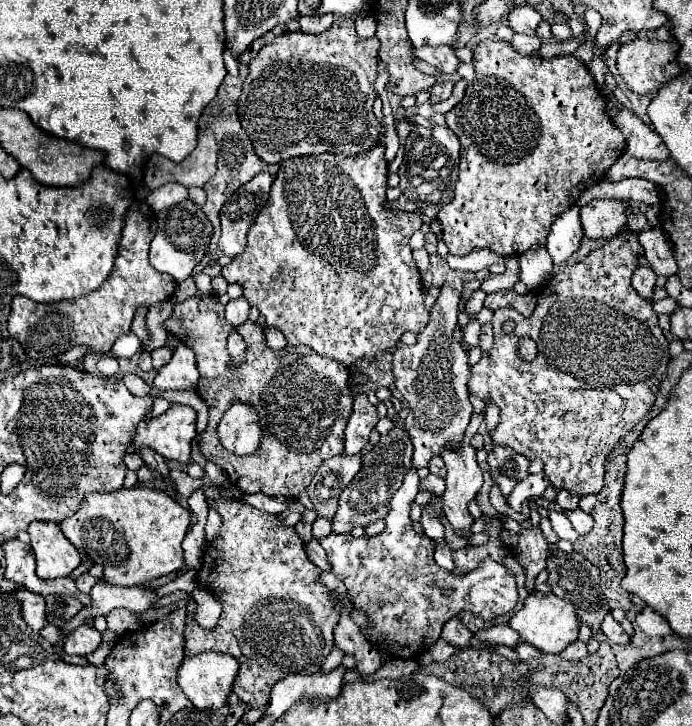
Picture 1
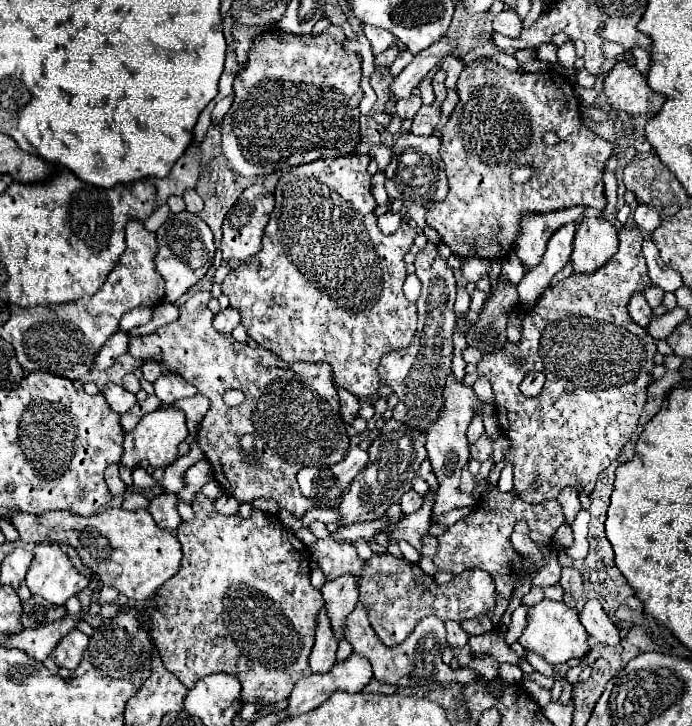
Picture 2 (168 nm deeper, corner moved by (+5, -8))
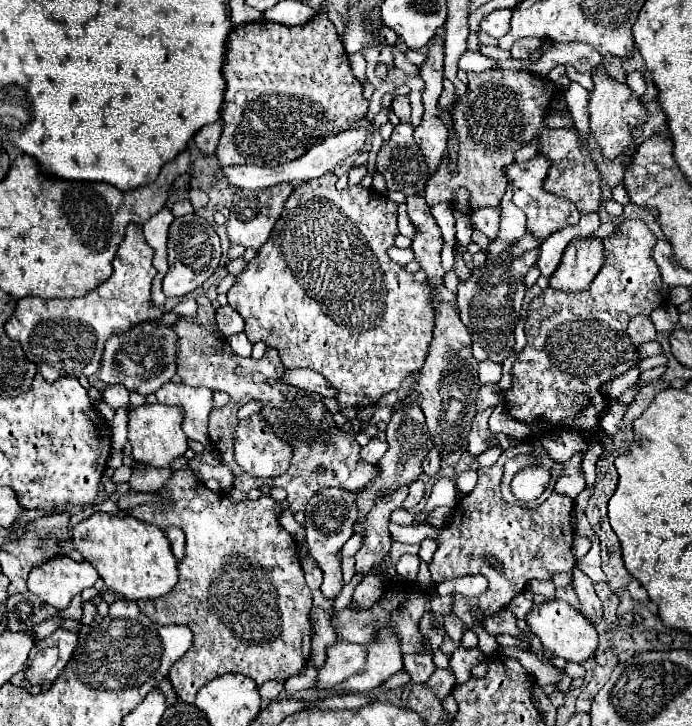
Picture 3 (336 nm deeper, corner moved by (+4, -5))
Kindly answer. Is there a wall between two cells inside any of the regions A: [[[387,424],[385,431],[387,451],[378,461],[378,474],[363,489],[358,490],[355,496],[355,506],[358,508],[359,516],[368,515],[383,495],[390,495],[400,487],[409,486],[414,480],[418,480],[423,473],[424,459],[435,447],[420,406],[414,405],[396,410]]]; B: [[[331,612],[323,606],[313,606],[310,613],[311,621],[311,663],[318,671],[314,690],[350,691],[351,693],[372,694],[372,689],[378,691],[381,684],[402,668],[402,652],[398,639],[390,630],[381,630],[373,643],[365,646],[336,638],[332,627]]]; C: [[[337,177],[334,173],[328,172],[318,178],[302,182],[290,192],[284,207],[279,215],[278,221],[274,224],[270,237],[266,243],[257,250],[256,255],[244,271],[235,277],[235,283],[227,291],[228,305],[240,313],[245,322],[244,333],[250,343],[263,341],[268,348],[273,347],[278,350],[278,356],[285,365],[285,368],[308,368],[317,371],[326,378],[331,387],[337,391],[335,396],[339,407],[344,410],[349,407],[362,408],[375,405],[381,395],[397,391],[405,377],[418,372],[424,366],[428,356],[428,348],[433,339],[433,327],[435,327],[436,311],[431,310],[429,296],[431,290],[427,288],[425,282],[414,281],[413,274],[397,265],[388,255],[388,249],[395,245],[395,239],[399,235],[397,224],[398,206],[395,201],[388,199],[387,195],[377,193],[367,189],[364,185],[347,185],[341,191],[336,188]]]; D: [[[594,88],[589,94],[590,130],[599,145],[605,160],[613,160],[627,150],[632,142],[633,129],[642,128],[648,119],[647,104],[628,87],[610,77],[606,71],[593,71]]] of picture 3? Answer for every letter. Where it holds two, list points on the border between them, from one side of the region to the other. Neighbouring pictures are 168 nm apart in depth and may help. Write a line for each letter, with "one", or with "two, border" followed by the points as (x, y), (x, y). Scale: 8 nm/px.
A: one
B: two, border (339, 640), (326, 652), (325, 662), (320, 669)
C: one
D: one

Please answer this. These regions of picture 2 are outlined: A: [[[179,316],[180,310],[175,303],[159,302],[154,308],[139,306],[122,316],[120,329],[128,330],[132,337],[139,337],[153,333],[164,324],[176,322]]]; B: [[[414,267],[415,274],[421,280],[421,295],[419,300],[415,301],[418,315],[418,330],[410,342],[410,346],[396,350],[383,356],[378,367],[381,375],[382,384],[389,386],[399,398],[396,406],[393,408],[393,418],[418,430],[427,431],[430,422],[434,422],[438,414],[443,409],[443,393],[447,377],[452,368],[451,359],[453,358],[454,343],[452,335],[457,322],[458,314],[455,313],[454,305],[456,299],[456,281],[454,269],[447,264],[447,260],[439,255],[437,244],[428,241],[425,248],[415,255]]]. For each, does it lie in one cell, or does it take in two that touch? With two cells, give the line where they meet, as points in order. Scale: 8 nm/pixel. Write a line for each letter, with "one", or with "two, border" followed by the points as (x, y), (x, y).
A: two, border (154, 308), (149, 321), (143, 325), (127, 329)
B: one

